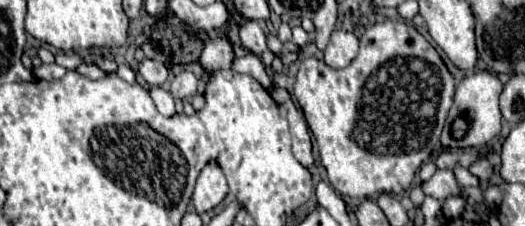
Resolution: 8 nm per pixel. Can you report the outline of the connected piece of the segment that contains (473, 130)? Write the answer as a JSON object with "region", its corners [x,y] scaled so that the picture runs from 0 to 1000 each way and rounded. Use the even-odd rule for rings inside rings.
{"region":[[[918,310],[899,336],[880,345],[880,363],[869,389],[865,460],[857,478],[857,504],[850,522],[838,628],[846,655],[899,655],[899,646],[922,646],[930,637],[945,593],[952,593],[952,478],[949,478],[949,425],[956,407],[956,372],[945,336]]]}

